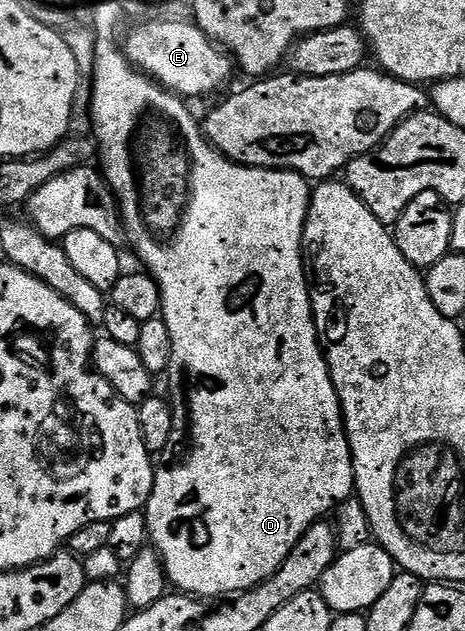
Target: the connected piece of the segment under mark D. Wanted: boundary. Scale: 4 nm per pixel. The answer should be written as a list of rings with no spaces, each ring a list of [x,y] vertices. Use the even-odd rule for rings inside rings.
[[[101,41],[96,44],[93,50],[93,66],[91,74],[93,74],[93,92],[89,95],[89,111],[93,114],[93,132],[92,138],[95,140],[96,150],[101,155],[100,170],[103,172],[105,181],[109,188],[113,190],[113,198],[117,201],[117,209],[121,217],[121,226],[125,228],[125,237],[128,246],[133,246],[135,254],[141,258],[141,263],[147,274],[157,283],[157,289],[161,294],[160,318],[164,319],[169,336],[171,337],[171,357],[169,358],[169,370],[167,378],[169,378],[169,391],[171,402],[173,405],[173,439],[167,441],[165,450],[160,452],[159,462],[156,464],[153,473],[153,488],[151,489],[151,497],[145,502],[143,514],[147,525],[149,526],[149,538],[152,546],[160,555],[163,565],[165,566],[165,578],[170,584],[173,583],[178,592],[200,597],[206,601],[217,601],[222,597],[232,597],[242,591],[249,591],[253,587],[258,587],[267,577],[271,577],[279,569],[279,565],[283,565],[283,561],[287,561],[287,553],[291,553],[291,549],[295,549],[295,545],[299,541],[299,537],[303,537],[303,533],[307,533],[307,529],[315,522],[324,520],[328,513],[336,512],[337,508],[354,494],[353,489],[353,458],[351,457],[351,449],[349,442],[345,436],[345,422],[341,416],[341,402],[335,393],[335,385],[331,381],[331,373],[329,366],[325,360],[325,352],[321,349],[321,340],[317,337],[317,326],[313,320],[313,306],[311,305],[311,297],[309,296],[309,281],[307,278],[307,264],[301,253],[301,242],[303,241],[303,229],[305,228],[305,218],[309,212],[309,201],[311,198],[311,183],[305,176],[295,173],[294,171],[276,171],[270,167],[244,167],[242,163],[235,163],[228,159],[227,156],[221,154],[212,143],[205,137],[202,124],[199,119],[189,112],[190,104],[186,102],[182,96],[175,95],[160,83],[150,79],[144,71],[137,70],[120,46],[117,47],[113,41]]]

